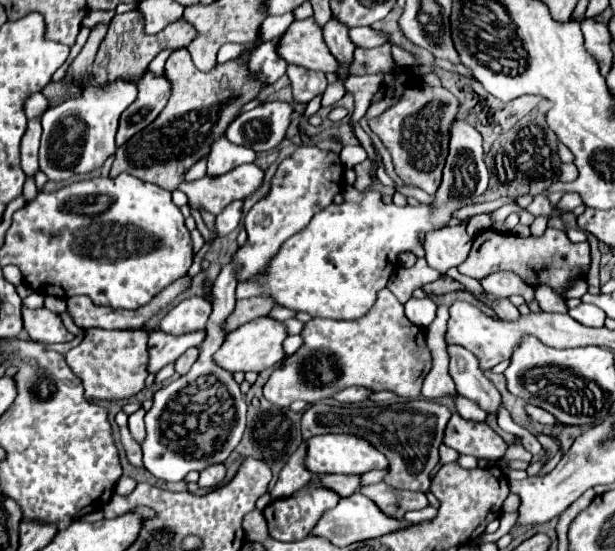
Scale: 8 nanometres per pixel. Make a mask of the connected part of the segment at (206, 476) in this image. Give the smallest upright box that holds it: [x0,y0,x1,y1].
[198,465,226,487]

